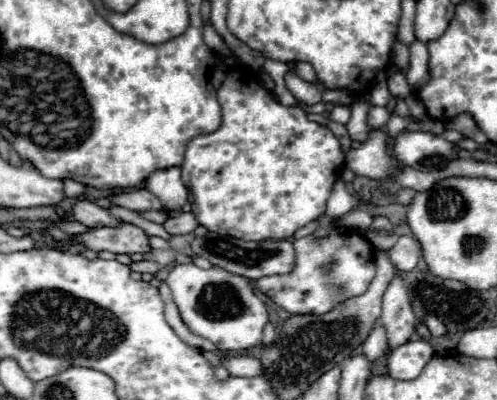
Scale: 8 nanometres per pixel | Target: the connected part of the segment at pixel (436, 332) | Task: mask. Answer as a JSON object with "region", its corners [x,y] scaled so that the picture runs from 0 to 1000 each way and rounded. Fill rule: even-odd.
{"region":[[[855,788],[851,793],[851,813],[859,813],[859,823],[867,828],[871,843],[887,843],[895,833],[895,813],[875,788]]]}

